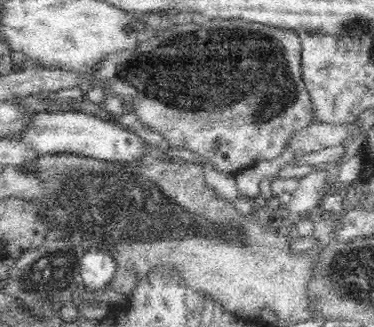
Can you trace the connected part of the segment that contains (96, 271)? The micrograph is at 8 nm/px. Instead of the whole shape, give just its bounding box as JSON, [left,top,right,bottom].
[80,247,118,292]

